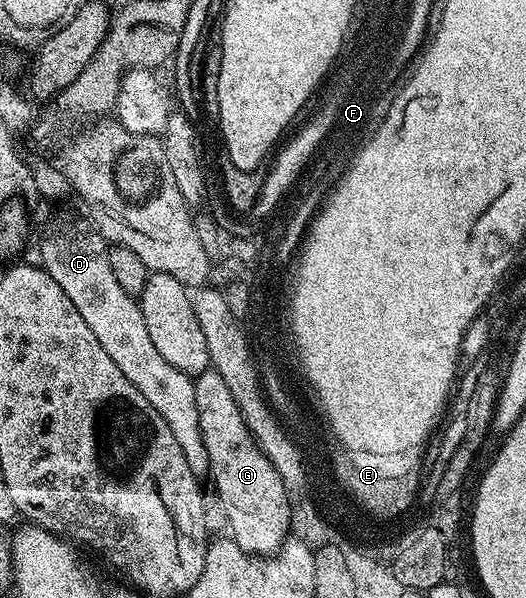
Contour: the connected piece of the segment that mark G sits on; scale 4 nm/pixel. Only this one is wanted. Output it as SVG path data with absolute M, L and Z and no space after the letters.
M215 369L204 370L196 375L193 387L195 388L195 408L199 408L199 428L203 436L203 444L207 448L209 469L213 486L217 489L217 498L225 509L225 518L229 521L228 533L234 542L239 544L249 554L268 556L276 554L281 549L282 542L290 537L290 522L292 510L289 507L287 488L283 488L283 480L279 472L267 460L267 456L257 446L256 440L251 436L243 416L239 412L239 404L235 404L235 396L231 396L231 388L227 388L223 376Z

